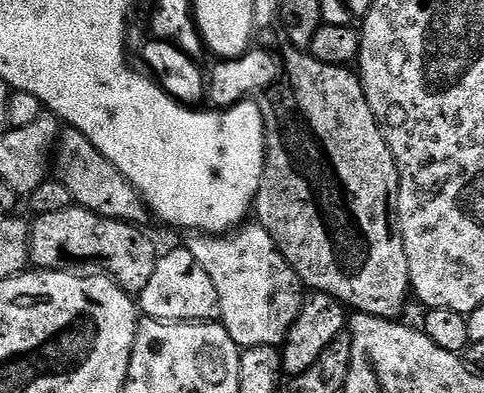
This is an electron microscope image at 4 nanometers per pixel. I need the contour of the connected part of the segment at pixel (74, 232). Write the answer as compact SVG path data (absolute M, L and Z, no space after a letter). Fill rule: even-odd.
M71 205L69 208L61 208L61 212L49 212L48 214L38 215L31 222L31 261L30 265L32 267L38 268L40 270L62 270L64 268L98 268L100 271L106 272L111 275L112 278L118 282L120 288L125 291L125 293L130 294L132 296L138 296L138 294L143 291L145 288L145 284L149 284L149 279L153 276L153 272L157 268L157 264L159 263L161 257L161 250L158 250L155 247L155 242L150 238L149 235L143 231L143 228L140 228L138 225L132 224L130 222L122 222L121 220L117 220L116 218L106 218L105 216L101 216L97 212L93 212L92 210L86 210L84 206L76 206Z

